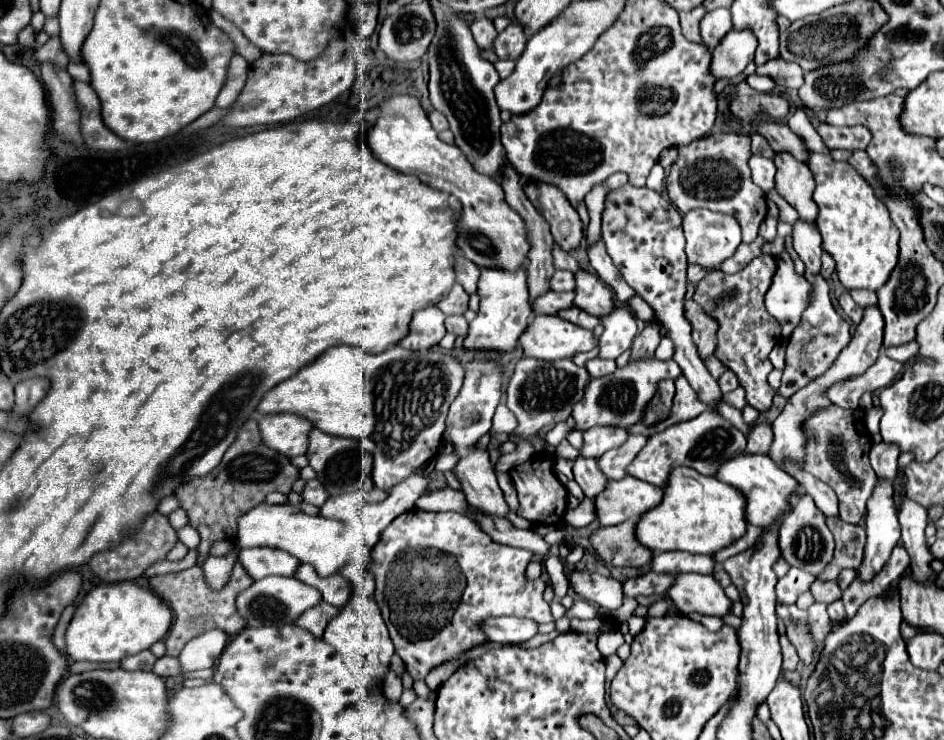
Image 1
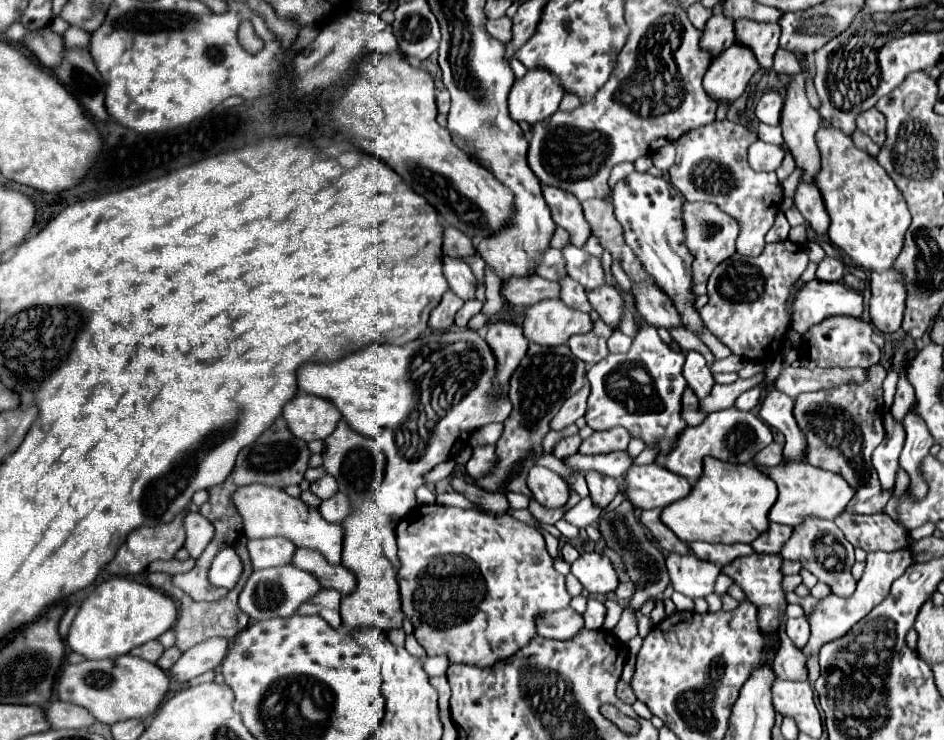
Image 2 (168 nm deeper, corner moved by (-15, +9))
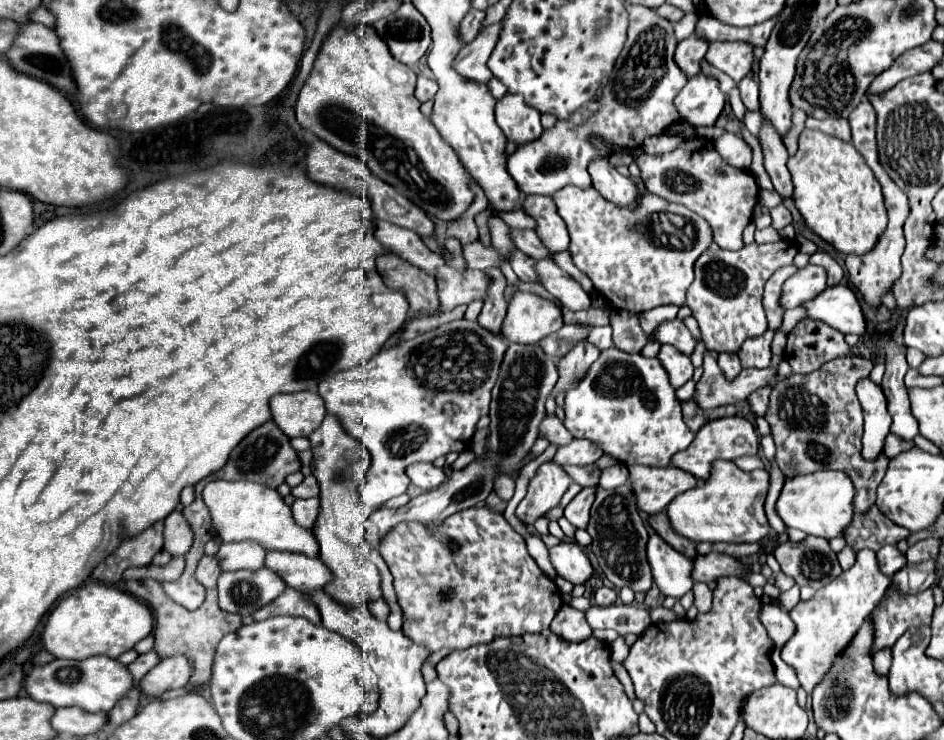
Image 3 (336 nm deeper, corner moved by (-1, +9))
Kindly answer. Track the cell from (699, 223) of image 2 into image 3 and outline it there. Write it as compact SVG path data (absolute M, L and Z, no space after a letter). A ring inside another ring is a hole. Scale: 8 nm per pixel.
M565 186L555 194L553 200L559 210L559 216L565 220L569 230L571 238L569 252L573 264L591 278L595 290L607 300L611 308L641 314L663 304L675 304L675 306L685 304L687 288L693 282L693 264L713 242L711 228L701 216L697 216L695 212L687 210L681 204L667 202L649 192L643 192L641 198L637 198L635 208L619 208L613 206L611 202L605 202L605 198L601 198L601 194L593 190L593 186L589 190L581 190L577 186Z

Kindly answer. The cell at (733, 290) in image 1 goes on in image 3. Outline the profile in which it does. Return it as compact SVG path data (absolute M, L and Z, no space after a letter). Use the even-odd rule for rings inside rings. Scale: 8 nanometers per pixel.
M779 240L775 244L753 242L753 244L743 246L743 250L735 250L735 252L733 250L721 250L713 242L709 246L709 250L705 250L705 254L701 254L701 258L697 258L695 280L687 290L687 306L693 310L693 316L701 328L701 338L703 338L707 350L737 352L747 338L761 336L767 330L767 318L765 318L765 310L761 304L763 286L777 268L793 264L793 258L797 252L799 252L799 248L797 248L797 242L793 242L793 240Z

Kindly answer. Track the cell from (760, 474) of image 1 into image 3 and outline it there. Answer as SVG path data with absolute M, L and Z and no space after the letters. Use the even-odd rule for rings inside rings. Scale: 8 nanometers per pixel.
M821 470L813 474L803 474L795 478L787 478L777 500L777 514L789 528L803 530L805 534L821 536L821 538L835 538L841 536L843 530L853 520L853 494L855 486L845 472L839 470Z

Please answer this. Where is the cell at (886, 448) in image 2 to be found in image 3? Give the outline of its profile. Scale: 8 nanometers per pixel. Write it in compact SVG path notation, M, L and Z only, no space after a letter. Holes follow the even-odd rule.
M863 378L855 386L859 402L865 412L865 434L863 434L863 458L873 460L883 450L885 436L889 434L891 418L887 412L885 394L879 384L871 382L871 378Z

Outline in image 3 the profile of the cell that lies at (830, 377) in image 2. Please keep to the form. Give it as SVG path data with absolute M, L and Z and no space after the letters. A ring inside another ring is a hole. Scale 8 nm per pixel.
M709 352L705 360L707 360L707 372L703 372L693 394L693 402L701 410L739 404L747 400L751 392L755 392L765 384L773 384L777 378L777 372L773 368L765 368L765 370L749 368L749 370L741 370L737 378L727 380L723 370L717 366L717 360Z

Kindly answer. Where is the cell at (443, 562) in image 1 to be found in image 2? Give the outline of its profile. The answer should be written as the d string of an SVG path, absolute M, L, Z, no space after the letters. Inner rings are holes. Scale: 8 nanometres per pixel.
M421 504L413 508L395 528L397 534L397 546L399 546L399 562L401 568L397 572L399 578L399 594L401 594L401 608L405 612L405 618L415 628L417 642L427 650L427 656L445 656L449 664L469 664L469 666L493 666L495 662L501 662L503 658L509 658L519 648L523 648L537 632L535 632L535 616L541 612L557 612L569 606L571 596L565 590L565 576L561 576L553 568L553 560L547 554L545 538L531 526L511 518L511 516L489 516L481 514L477 510L465 510L465 508L453 508L453 506L439 506L439 504Z

